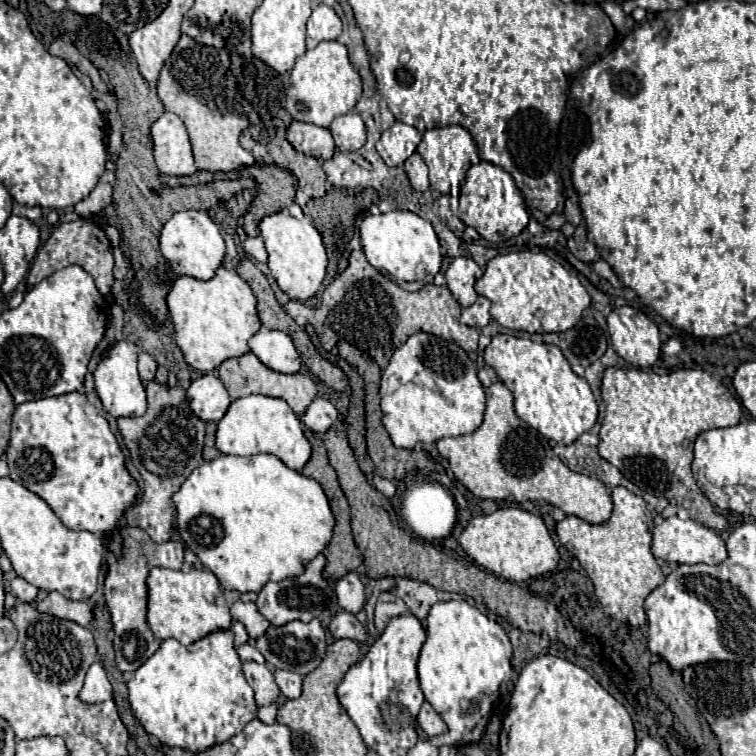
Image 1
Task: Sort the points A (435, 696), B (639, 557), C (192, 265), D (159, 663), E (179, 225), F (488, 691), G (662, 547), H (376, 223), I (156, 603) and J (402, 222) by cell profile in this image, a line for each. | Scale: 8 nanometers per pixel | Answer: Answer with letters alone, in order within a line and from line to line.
A F
B
C E
D
G
H J
I

